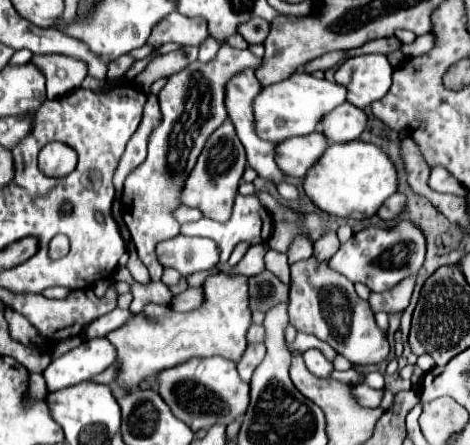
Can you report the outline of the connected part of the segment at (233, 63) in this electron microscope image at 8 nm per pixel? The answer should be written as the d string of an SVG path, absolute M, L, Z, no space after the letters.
M223 45L213 61L193 61L183 71L173 73L159 93L163 123L151 133L147 159L127 175L123 189L123 201L127 203L123 221L129 227L139 259L149 269L151 281L159 281L163 273L161 263L155 259L155 245L179 235L179 223L173 219L173 211L179 207L183 183L195 167L207 137L229 117L225 111L227 79L235 71L243 71L247 67L257 69L259 63L261 61L249 49L241 51L231 45Z

